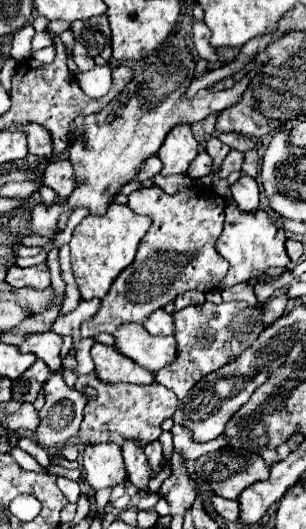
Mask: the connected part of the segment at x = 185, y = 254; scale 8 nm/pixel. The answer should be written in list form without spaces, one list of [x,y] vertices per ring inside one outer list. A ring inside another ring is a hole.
[[[194,185],[174,195],[166,195],[160,187],[138,189],[128,197],[128,207],[138,215],[152,217],[152,227],[140,241],[136,259],[128,265],[112,283],[104,295],[100,309],[94,317],[80,325],[82,337],[94,337],[96,333],[114,333],[122,323],[144,323],[150,313],[166,307],[186,289],[210,291],[220,285],[228,271],[228,263],[216,255],[216,239],[224,225],[226,201],[216,191]],[[164,197],[168,197],[168,213],[164,209]]]

